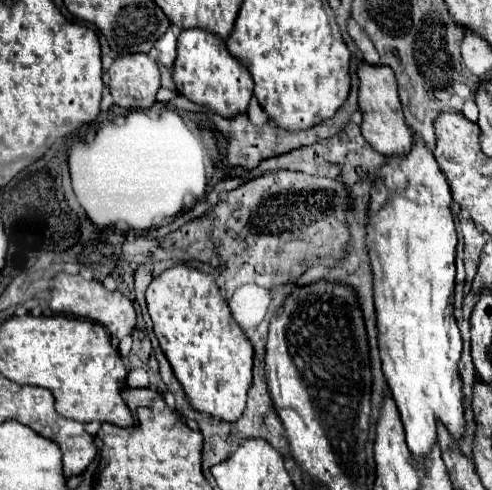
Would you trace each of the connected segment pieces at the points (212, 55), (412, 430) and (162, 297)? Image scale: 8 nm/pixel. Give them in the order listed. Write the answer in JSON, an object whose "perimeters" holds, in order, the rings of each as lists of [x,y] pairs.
{"perimeters":[[[[185,29],[177,39],[177,59],[173,65],[177,91],[189,101],[209,105],[219,115],[245,113],[253,95],[251,73],[229,53],[223,39],[205,29]]],[[[415,139],[413,149],[405,159],[387,159],[371,189],[367,247],[375,275],[373,291],[379,329],[379,351],[383,361],[383,373],[391,389],[391,397],[397,403],[405,427],[407,447],[417,461],[429,457],[429,451],[437,441],[437,421],[441,421],[447,427],[455,443],[459,443],[467,431],[467,419],[463,409],[463,379],[459,375],[463,339],[453,315],[457,233],[449,211],[449,201],[449,185],[433,153],[419,139]]],[[[183,263],[173,265],[147,287],[147,309],[159,345],[193,409],[223,421],[237,421],[253,383],[253,347],[233,319],[215,277]]]]}

